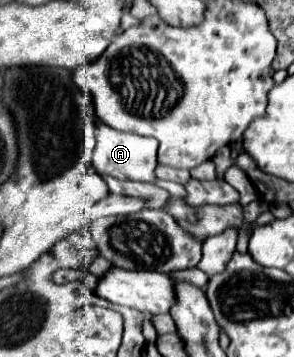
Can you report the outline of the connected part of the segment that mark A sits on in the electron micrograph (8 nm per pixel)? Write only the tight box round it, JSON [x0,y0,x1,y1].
[93,121,159,183]

